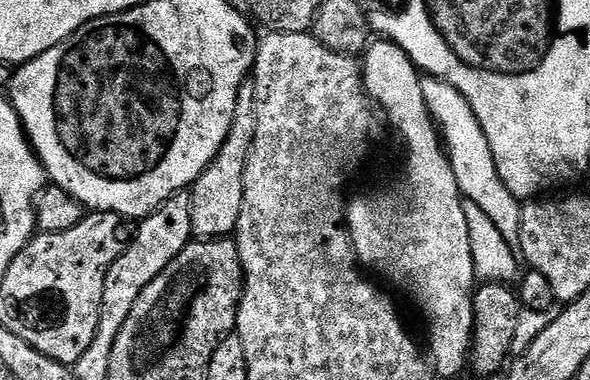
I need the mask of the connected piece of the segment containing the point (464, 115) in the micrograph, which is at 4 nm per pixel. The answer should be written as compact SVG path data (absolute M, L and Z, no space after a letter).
M431 77L421 78L422 97L428 102L428 109L438 124L442 142L452 162L454 175L458 181L458 189L465 199L474 201L494 225L498 225L498 233L506 237L513 245L520 242L520 208L521 200L506 189L502 177L498 177L498 165L494 165L494 153L490 153L490 141L486 141L486 133L482 133L482 125L478 125L478 117L462 93L451 83Z

